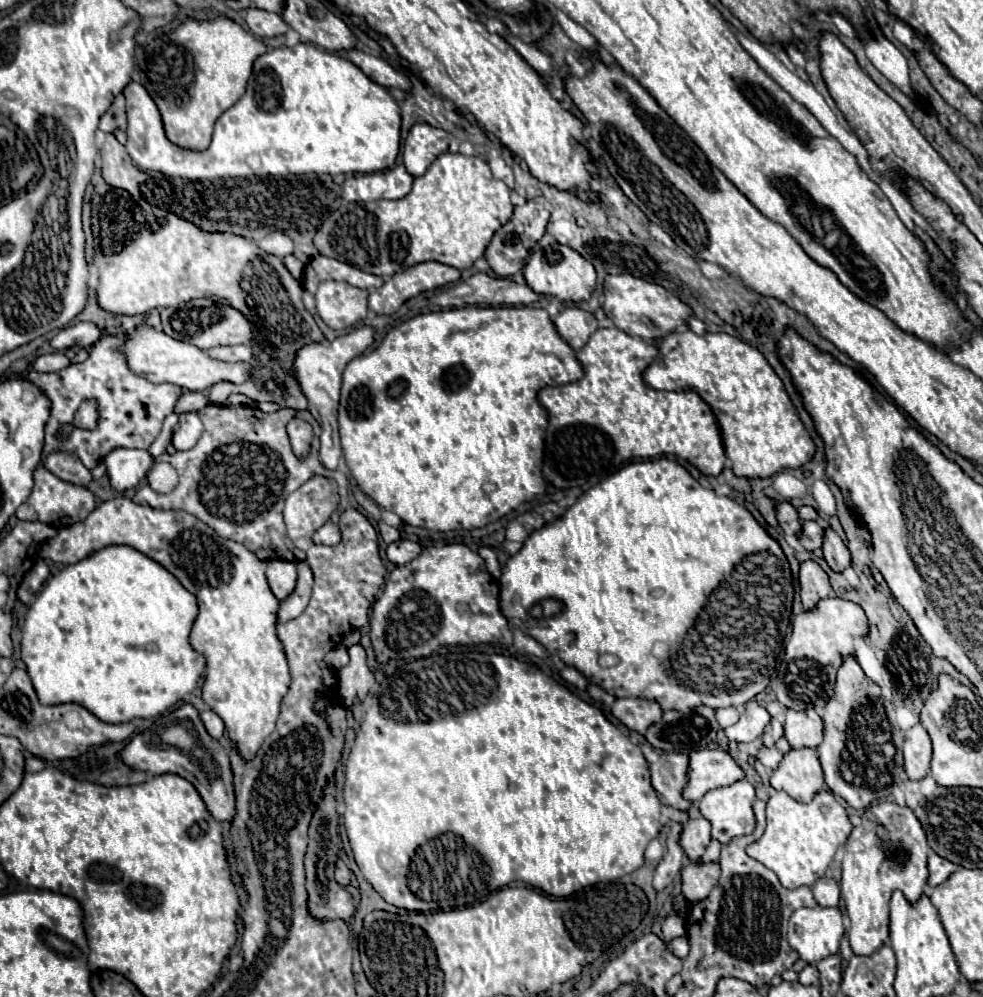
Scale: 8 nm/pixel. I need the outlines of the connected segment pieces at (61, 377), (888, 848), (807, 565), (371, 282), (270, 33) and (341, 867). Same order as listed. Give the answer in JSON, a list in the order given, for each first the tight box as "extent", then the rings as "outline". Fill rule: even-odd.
[{"extent":[29,335,183,469],"outline":[[[103,335],[89,351],[83,363],[73,363],[55,373],[31,371],[29,381],[33,381],[51,399],[51,417],[45,427],[45,453],[47,451],[75,451],[83,465],[93,469],[109,451],[117,447],[137,447],[149,449],[161,431],[163,419],[173,413],[175,403],[183,395],[183,389],[173,383],[151,383],[145,377],[135,375],[127,367],[127,357],[123,353],[125,337]],[[79,397],[95,397],[99,401],[99,427],[95,431],[73,429],[69,437],[61,437],[59,429],[73,421],[79,407]]]},{"extent":[841,803,927,957],"outline":[[[879,803],[867,809],[861,825],[845,843],[841,895],[851,919],[849,943],[855,955],[869,957],[889,941],[889,901],[893,891],[901,891],[909,903],[917,903],[927,885],[927,837],[911,809],[895,803]]]},{"extent":[799,561,833,611],"outline":[[[815,561],[801,563],[799,583],[801,583],[801,601],[803,601],[805,611],[815,609],[815,605],[821,599],[825,599],[833,593],[833,587],[829,583],[827,573]]]},{"extent":[301,255,383,315],"outline":[[[317,255],[313,257],[305,269],[303,269],[303,277],[301,277],[301,287],[303,287],[303,303],[307,307],[307,311],[311,315],[317,313],[315,309],[315,291],[317,285],[325,279],[333,279],[333,281],[347,281],[355,287],[363,287],[367,291],[379,289],[383,285],[383,279],[379,279],[377,275],[365,273],[349,263],[325,257],[325,255]]]},{"extent":[247,9,289,37],"outline":[[[249,9],[247,11],[247,25],[259,37],[275,37],[287,33],[289,25],[283,21],[281,15],[269,13],[263,9]]]},{"extent":[335,861,353,887],"outline":[[[337,861],[337,865],[335,865],[335,881],[345,887],[345,885],[349,885],[351,875],[353,875],[353,873],[347,869],[347,865],[345,865],[343,861]]]}]

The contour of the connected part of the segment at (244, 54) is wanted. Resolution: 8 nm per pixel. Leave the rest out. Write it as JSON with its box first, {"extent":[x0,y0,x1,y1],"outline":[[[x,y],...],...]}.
{"extent":[137,17,265,151],"outline":[[[225,17],[209,23],[185,21],[173,33],[163,33],[143,47],[139,53],[143,61],[137,71],[161,111],[167,139],[183,149],[205,151],[215,121],[245,95],[253,63],[263,53],[265,45],[261,41],[255,41],[241,25]]]}

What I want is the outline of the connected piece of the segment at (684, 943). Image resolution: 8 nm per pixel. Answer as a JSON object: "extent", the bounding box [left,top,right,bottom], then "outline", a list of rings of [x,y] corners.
{"extent":[667,935,691,957],"outline":[[[681,935],[681,937],[673,939],[673,941],[669,941],[667,947],[671,947],[671,953],[677,955],[677,957],[685,957],[685,955],[689,955],[689,949],[691,949],[691,947],[689,947],[689,939],[687,939],[687,935]]]}

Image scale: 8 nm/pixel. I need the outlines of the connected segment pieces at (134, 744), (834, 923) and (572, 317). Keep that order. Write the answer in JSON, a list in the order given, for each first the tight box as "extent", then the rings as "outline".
[{"extent":[121,705,237,821],"outline":[[[183,705],[171,713],[161,715],[149,729],[135,735],[131,743],[121,751],[123,763],[137,771],[151,771],[153,775],[177,773],[191,781],[199,795],[203,797],[207,809],[217,821],[233,821],[237,815],[233,771],[229,763],[227,749],[213,739],[193,705]]]},{"extent":[787,907,845,965],"outline":[[[803,907],[789,919],[787,941],[805,963],[815,965],[839,951],[843,933],[845,925],[839,907]]]},{"extent":[555,307,597,351],"outline":[[[565,307],[559,317],[555,319],[555,327],[559,331],[559,335],[575,349],[579,351],[589,337],[597,331],[597,319],[593,313],[581,309],[581,307]]]}]

